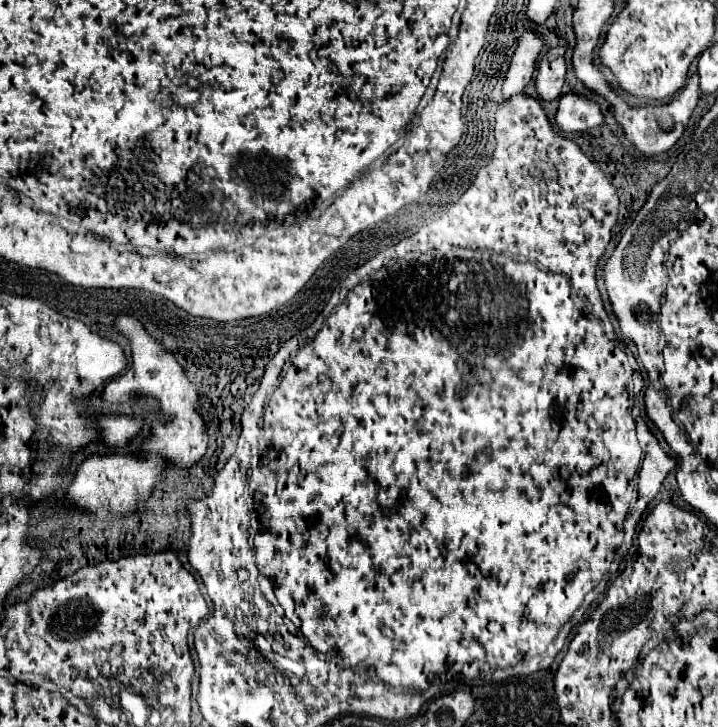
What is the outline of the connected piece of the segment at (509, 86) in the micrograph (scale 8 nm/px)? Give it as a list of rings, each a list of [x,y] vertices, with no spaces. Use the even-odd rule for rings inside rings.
[[[526,32],[520,40],[520,46],[510,62],[508,74],[502,84],[504,100],[510,100],[512,96],[524,92],[526,84],[534,74],[534,62],[540,56],[540,50],[542,50],[542,40],[534,32]]]

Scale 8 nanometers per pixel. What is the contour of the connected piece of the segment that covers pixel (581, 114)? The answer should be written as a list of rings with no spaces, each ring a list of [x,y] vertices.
[[[566,94],[560,98],[556,110],[556,126],[564,134],[572,132],[586,132],[604,122],[596,100],[582,98],[576,94]]]

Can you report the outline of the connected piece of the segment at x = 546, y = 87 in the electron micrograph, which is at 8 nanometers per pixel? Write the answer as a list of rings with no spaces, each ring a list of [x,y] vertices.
[[[564,46],[548,50],[538,64],[536,76],[536,94],[542,102],[552,102],[560,98],[564,76],[566,76],[566,62],[564,62]]]

